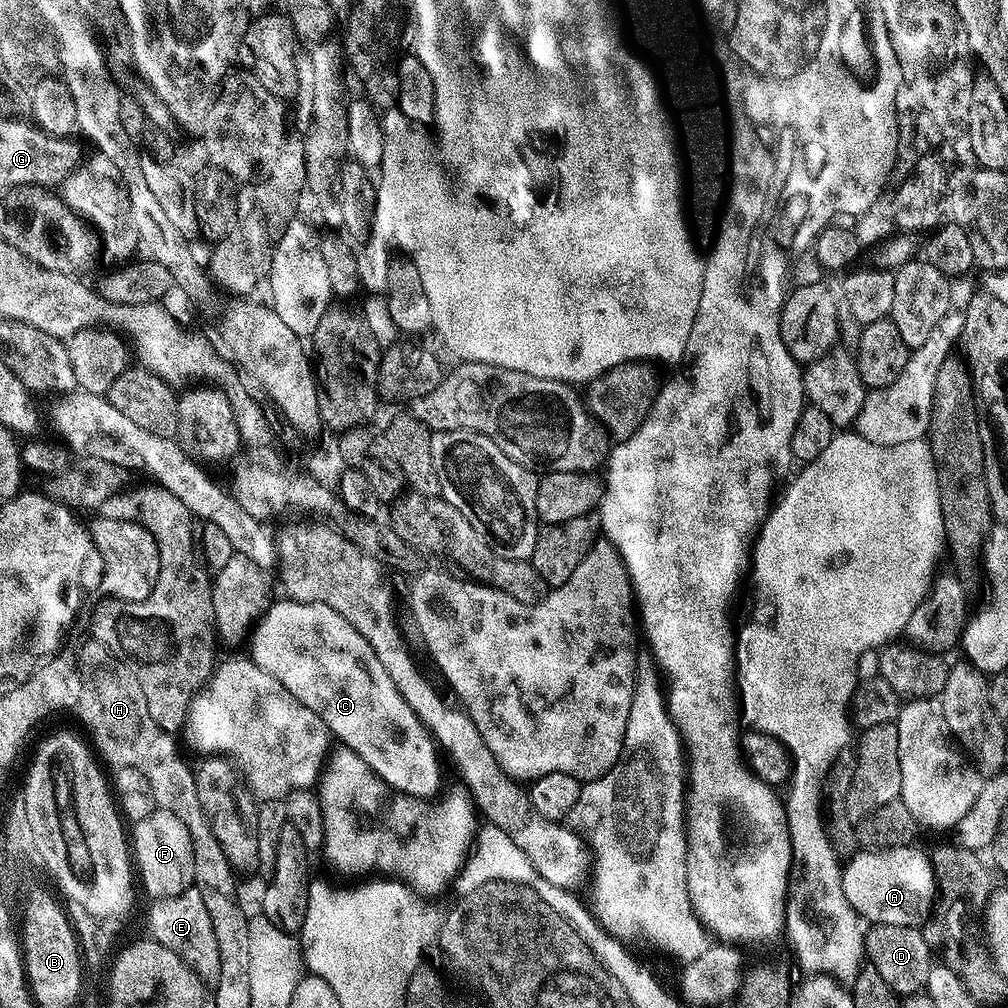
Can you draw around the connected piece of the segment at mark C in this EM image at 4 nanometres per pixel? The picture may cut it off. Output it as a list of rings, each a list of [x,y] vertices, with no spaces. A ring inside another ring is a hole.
[[[280,598],[260,617],[250,636],[252,652],[250,659],[266,674],[278,678],[302,706],[314,710],[318,718],[327,726],[329,733],[336,736],[343,747],[348,748],[378,778],[382,778],[395,792],[405,792],[408,796],[432,798],[437,795],[440,784],[440,768],[436,762],[434,742],[428,730],[406,706],[402,694],[390,682],[390,674],[386,674],[386,666],[378,662],[378,654],[372,652],[372,647],[344,618],[325,604],[299,604],[291,598]],[[412,754],[421,754],[420,762],[412,762]]]

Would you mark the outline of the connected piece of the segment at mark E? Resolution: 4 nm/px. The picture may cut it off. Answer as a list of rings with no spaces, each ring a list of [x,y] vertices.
[[[191,886],[176,897],[157,899],[148,912],[148,928],[151,939],[157,940],[166,950],[174,950],[185,961],[205,986],[215,986],[220,973],[218,942],[214,939],[214,926],[210,926],[210,914],[202,902],[202,894]]]

